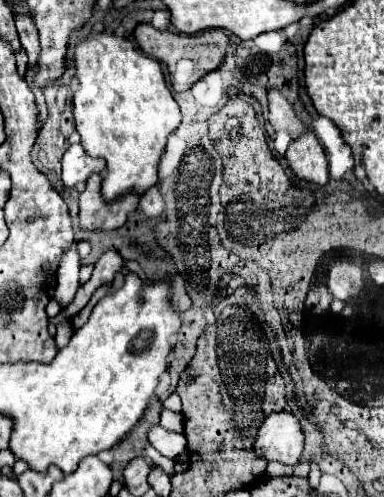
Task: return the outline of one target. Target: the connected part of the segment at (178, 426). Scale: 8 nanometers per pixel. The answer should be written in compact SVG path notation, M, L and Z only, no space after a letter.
M168 409L162 411L162 419L160 419L160 425L166 429L166 431L174 431L174 433L184 433L184 417L180 413L172 413Z

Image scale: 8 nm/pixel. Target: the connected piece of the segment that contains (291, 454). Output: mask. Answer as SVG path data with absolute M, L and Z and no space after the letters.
M272 413L258 427L254 453L266 461L296 465L304 449L304 433L292 413Z

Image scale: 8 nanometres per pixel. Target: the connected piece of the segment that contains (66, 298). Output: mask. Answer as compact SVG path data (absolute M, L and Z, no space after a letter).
M76 243L72 245L70 251L66 251L66 255L62 257L62 263L56 271L56 289L54 289L54 299L60 303L60 307L68 307L80 287L80 257L76 253Z

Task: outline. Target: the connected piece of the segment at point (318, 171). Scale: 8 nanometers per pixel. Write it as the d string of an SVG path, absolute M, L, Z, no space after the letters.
M306 133L290 143L286 151L286 163L290 165L292 173L302 181L310 181L322 187L330 179L326 153L314 133Z

